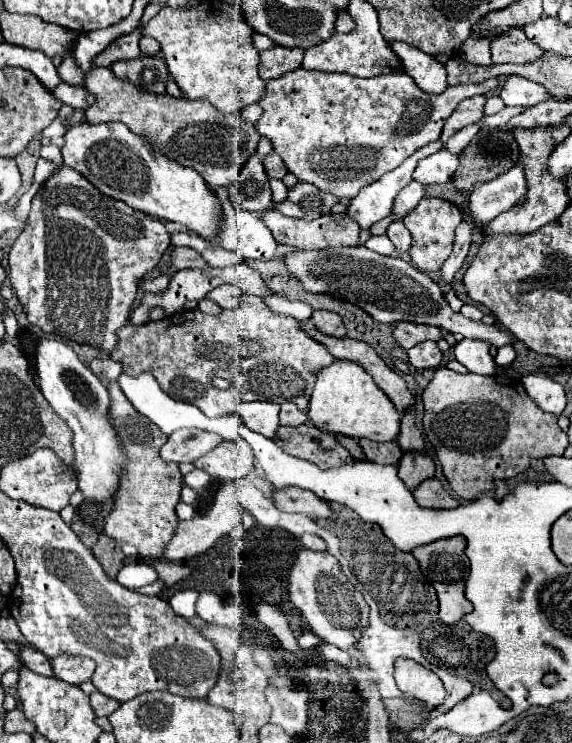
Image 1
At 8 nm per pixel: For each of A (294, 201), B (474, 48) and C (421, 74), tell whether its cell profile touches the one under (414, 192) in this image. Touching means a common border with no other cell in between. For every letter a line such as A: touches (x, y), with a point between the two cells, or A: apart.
A: apart
B: apart
C: apart

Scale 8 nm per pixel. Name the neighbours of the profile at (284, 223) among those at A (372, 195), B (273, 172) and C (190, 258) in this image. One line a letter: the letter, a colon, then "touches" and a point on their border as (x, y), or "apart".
A: touches (353, 220)
B: apart
C: apart

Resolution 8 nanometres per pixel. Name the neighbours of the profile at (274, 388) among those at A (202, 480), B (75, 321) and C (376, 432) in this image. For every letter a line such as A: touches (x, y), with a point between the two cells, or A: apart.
A: apart
B: touches (116, 336)
C: touches (316, 376)

